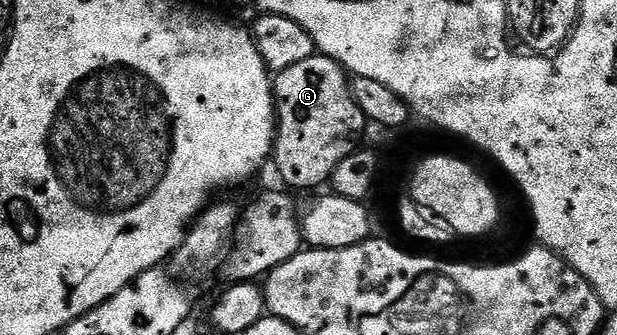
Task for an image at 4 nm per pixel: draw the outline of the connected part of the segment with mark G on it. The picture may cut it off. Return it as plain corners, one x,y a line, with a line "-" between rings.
313,56
275,75
272,100
276,106
276,141
271,161
276,162
281,180
293,186
288,187
293,191
325,185
334,168
358,149
360,129
366,126
364,113
352,98
349,75
334,59

